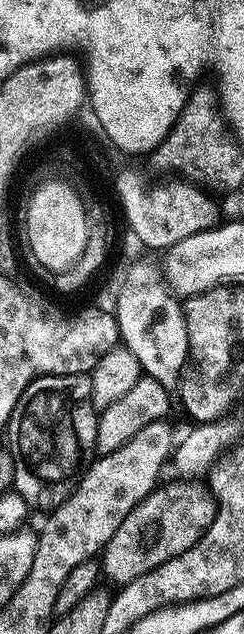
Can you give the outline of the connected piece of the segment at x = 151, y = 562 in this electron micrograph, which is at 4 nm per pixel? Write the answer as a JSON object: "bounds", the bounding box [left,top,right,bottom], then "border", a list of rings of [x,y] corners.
{"bounds":[101,478,217,586],"border":[[[179,478],[168,488],[156,487],[117,526],[117,534],[109,538],[101,553],[102,573],[112,576],[122,586],[141,578],[169,558],[185,554],[209,530],[215,517],[217,501],[210,487],[199,478]]]}

